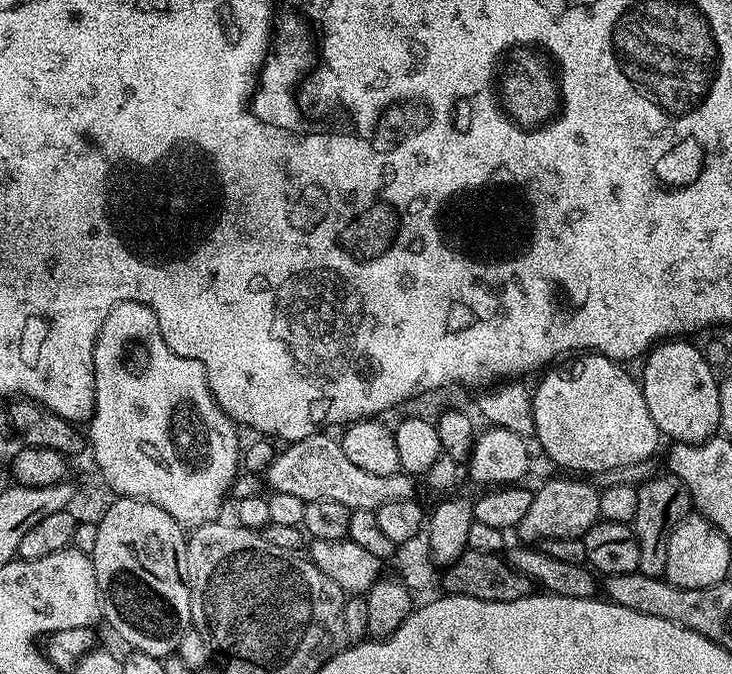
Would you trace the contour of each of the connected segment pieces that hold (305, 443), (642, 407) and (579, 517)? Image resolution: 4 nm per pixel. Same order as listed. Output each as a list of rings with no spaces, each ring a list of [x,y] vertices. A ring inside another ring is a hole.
[[[317,434],[315,436],[308,436],[305,440],[298,440],[287,445],[288,448],[285,450],[277,451],[276,457],[272,459],[272,464],[268,467],[266,473],[266,484],[272,492],[281,492],[282,494],[295,494],[297,498],[302,498],[306,502],[309,500],[329,500],[330,502],[338,502],[342,506],[346,506],[349,510],[353,508],[371,508],[373,510],[386,506],[386,502],[406,502],[407,500],[413,499],[417,495],[416,484],[417,481],[413,477],[409,476],[407,472],[398,471],[394,474],[366,474],[366,470],[358,470],[358,466],[354,466],[354,462],[350,462],[350,458],[346,458],[346,454],[342,450],[339,439],[333,438],[331,440],[331,435],[328,434]]]
[[[580,354],[569,368],[556,368],[545,371],[539,377],[540,385],[531,393],[532,417],[534,418],[534,440],[544,447],[544,452],[560,468],[569,468],[569,473],[605,472],[618,466],[630,466],[634,462],[653,459],[656,447],[662,443],[662,437],[650,418],[646,407],[643,387],[627,372],[627,367],[605,356]]]
[[[583,479],[550,480],[533,491],[530,510],[522,517],[522,522],[514,532],[520,535],[519,543],[524,546],[536,546],[546,540],[561,540],[562,538],[583,538],[600,520],[598,510],[599,491],[591,483],[583,484]]]

